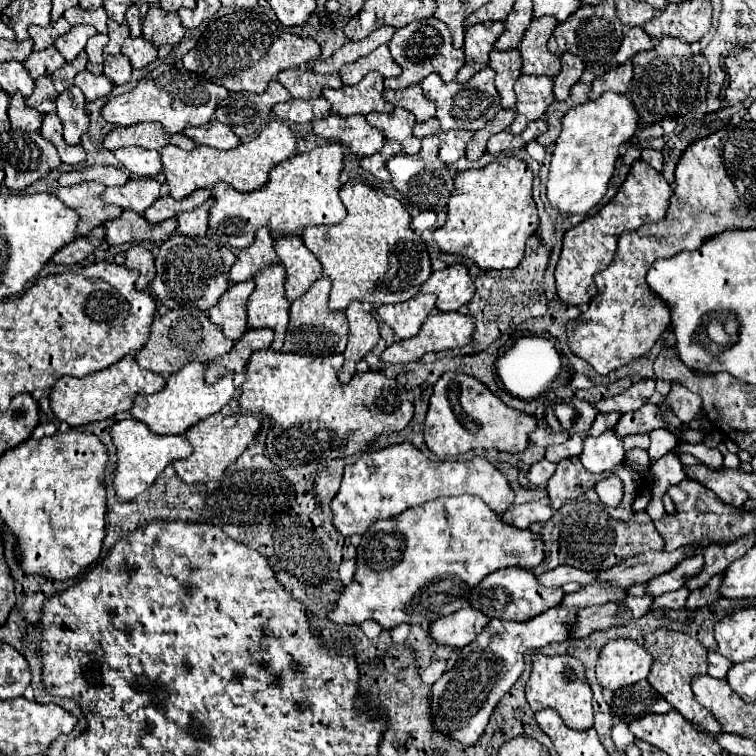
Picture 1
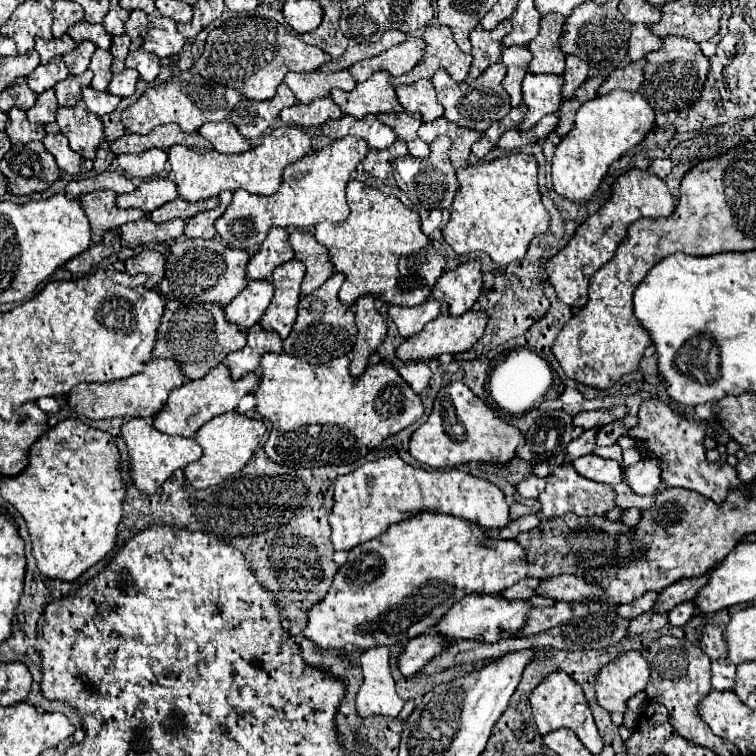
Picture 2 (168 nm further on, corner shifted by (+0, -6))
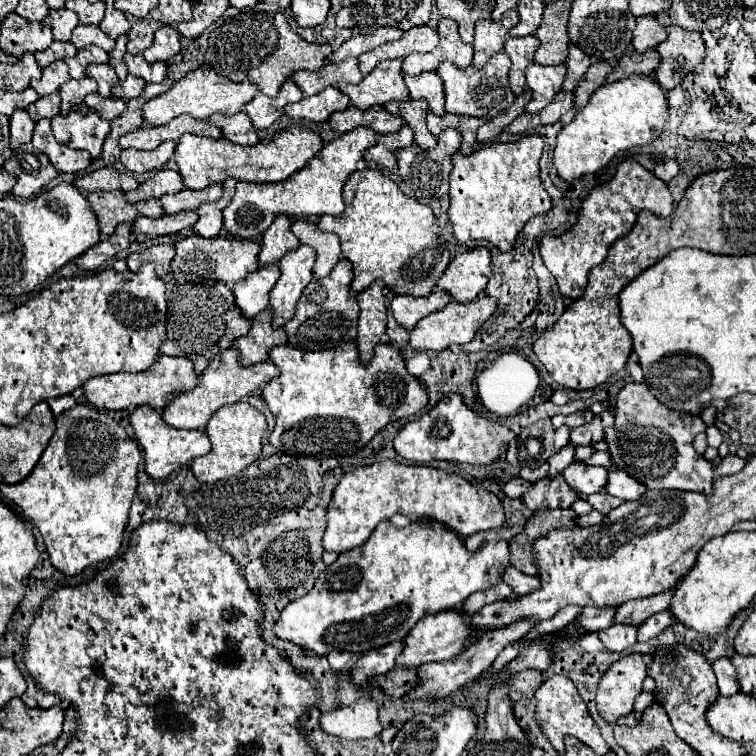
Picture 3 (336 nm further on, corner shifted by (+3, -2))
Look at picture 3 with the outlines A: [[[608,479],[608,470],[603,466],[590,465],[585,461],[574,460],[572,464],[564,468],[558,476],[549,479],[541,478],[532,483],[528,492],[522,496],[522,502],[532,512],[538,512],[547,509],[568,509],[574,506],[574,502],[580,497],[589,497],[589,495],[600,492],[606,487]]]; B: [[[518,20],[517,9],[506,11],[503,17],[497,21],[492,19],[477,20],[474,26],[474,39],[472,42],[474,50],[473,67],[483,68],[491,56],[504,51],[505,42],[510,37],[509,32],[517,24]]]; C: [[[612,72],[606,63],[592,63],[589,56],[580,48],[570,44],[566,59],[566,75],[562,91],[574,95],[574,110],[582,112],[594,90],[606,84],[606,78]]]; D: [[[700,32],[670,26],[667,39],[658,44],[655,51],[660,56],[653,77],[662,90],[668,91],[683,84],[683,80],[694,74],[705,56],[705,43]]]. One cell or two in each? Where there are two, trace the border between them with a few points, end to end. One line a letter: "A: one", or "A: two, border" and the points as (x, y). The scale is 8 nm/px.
A: two, border (562, 473), (561, 475), (564, 479), (580, 496)
B: one
C: two, border (592, 63), (580, 77), (573, 92)
D: one

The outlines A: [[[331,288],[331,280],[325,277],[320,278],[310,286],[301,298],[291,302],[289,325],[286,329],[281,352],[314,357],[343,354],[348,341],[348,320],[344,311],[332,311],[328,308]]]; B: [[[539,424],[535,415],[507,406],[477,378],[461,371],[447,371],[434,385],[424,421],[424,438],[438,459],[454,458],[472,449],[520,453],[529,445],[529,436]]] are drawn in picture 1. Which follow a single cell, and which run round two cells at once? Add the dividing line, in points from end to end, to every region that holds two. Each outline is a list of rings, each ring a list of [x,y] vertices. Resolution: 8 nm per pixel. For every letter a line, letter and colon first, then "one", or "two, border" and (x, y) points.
A: one
B: one

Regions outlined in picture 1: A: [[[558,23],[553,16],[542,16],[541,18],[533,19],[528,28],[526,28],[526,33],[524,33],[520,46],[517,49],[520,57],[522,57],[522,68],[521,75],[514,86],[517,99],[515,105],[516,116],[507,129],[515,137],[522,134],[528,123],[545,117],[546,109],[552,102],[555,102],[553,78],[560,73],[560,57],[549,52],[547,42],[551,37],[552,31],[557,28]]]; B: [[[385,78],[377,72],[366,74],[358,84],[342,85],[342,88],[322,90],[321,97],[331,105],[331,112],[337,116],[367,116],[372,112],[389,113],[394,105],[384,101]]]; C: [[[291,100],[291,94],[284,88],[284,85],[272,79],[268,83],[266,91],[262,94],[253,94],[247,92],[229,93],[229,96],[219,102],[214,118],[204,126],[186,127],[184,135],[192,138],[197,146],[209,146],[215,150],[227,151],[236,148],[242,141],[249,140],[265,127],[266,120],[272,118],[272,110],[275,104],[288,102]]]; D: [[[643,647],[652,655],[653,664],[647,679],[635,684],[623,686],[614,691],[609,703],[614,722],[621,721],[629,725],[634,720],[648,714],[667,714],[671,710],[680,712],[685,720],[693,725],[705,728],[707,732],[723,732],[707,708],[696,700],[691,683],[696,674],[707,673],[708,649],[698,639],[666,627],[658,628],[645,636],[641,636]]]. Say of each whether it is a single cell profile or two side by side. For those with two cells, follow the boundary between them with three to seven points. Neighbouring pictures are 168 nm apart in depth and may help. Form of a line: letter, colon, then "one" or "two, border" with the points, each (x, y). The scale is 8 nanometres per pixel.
A: two, border (521, 74), (543, 74), (548, 75), (552, 79)
B: one
C: two, border (213, 118), (224, 123), (243, 140)
D: two, border (647, 679), (660, 694), (675, 709)

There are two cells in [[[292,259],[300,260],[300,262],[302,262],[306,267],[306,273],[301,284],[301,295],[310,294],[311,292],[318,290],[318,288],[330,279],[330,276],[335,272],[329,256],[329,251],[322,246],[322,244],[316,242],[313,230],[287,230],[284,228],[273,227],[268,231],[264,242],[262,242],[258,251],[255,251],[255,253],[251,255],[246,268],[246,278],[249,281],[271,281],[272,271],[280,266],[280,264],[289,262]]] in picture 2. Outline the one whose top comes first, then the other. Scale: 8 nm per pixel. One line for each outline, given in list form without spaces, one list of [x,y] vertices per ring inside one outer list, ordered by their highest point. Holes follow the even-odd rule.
[[[279,227],[268,231],[264,242],[248,262],[245,275],[249,281],[271,281],[273,270],[280,264],[295,259],[295,253],[289,243],[289,233],[290,230]]]
[[[309,229],[290,230],[289,243],[295,253],[295,259],[300,260],[306,267],[301,295],[315,292],[335,272],[329,251],[316,242],[313,230]]]

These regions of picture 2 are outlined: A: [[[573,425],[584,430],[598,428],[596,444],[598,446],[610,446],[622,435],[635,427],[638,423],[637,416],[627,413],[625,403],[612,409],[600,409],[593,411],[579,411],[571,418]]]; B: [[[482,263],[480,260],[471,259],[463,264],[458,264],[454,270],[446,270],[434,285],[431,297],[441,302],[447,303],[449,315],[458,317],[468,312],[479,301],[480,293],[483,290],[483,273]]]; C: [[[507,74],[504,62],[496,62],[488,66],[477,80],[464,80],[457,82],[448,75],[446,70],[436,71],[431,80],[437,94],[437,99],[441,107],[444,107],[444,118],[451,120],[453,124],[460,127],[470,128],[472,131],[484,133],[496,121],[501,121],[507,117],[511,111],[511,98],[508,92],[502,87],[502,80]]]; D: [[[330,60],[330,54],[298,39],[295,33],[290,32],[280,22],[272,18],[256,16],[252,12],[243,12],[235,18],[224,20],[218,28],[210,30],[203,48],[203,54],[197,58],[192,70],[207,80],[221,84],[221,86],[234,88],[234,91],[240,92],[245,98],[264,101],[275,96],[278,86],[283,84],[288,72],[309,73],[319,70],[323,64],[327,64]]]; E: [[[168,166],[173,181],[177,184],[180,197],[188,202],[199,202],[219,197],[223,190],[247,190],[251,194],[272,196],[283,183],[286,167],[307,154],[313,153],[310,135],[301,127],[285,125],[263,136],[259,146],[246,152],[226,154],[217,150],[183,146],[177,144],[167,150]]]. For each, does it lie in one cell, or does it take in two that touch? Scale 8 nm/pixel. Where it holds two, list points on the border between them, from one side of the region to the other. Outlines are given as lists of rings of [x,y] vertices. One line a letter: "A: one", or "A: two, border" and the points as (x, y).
A: two, border (626, 414), (611, 421), (597, 427)
B: one
C: one
D: one
E: one

